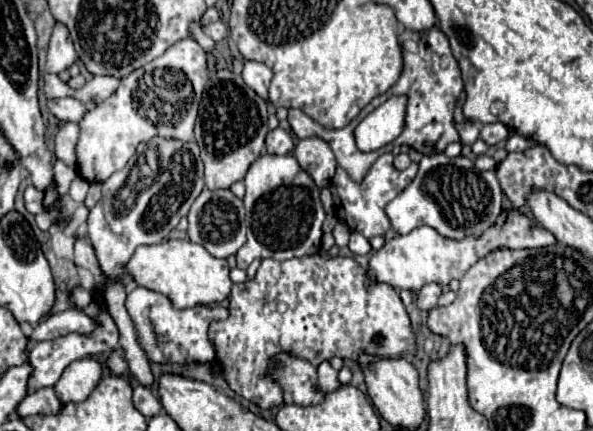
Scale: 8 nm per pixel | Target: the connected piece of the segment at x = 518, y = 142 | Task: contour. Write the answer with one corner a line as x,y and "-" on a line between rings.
513,134
507,144
505,144
505,150
507,152
517,152
517,150
525,150
525,144
531,144
533,140
525,138
525,136
519,136
519,134

